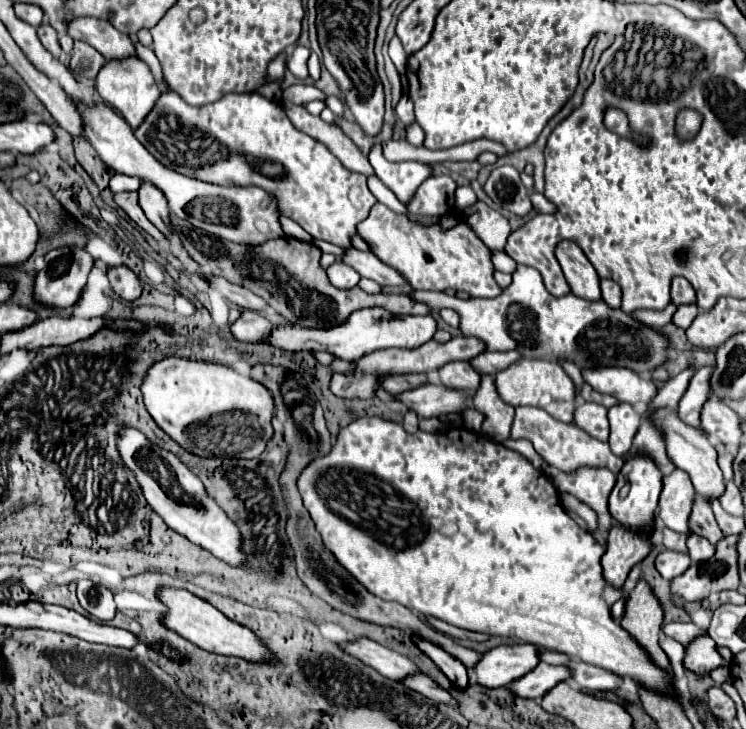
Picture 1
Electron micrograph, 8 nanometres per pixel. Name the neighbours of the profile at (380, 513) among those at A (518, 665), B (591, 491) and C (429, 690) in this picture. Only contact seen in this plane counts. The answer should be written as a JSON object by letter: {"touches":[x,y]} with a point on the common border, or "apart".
{"A":{"touches":[530,643]},"B":{"touches":[549,480]},"C":"apart"}

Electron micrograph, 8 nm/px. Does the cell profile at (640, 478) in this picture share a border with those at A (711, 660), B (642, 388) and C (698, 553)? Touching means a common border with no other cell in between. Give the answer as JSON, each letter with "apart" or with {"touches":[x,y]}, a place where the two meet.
{"A":"apart","B":"apart","C":"apart"}

